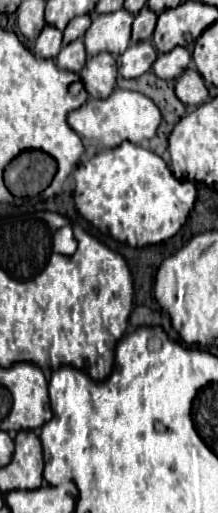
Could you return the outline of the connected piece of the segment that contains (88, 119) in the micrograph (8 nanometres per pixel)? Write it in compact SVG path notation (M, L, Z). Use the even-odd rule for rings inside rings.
M115 88L113 94L105 100L87 100L81 108L71 110L67 116L67 124L81 136L95 140L101 148L115 148L121 142L141 144L143 140L151 140L161 124L161 112L151 98L141 92Z

